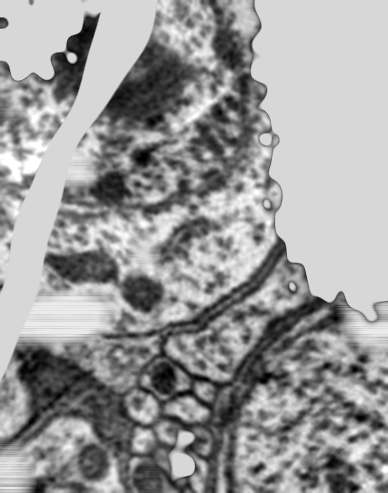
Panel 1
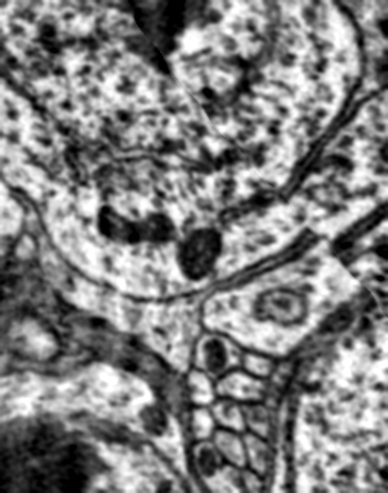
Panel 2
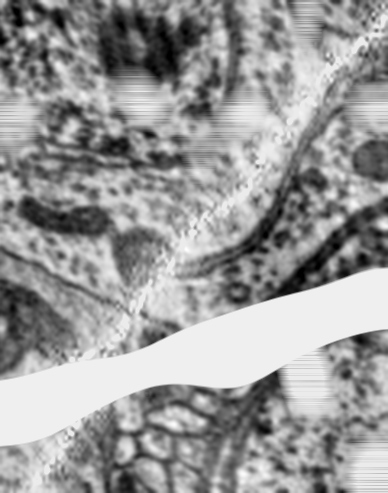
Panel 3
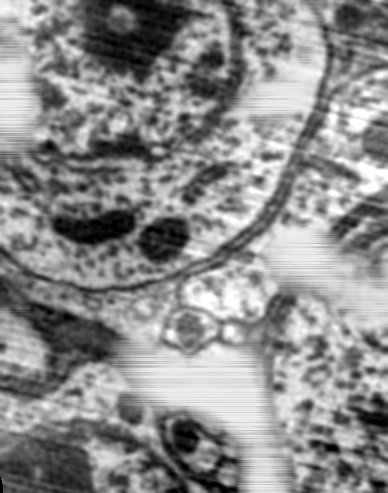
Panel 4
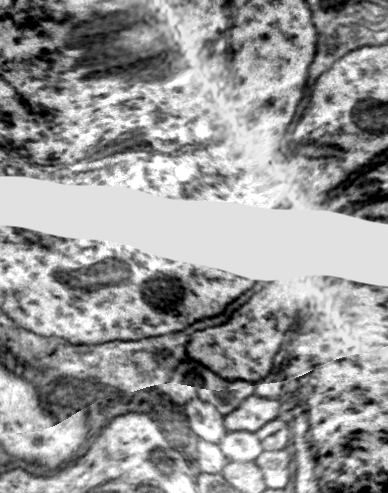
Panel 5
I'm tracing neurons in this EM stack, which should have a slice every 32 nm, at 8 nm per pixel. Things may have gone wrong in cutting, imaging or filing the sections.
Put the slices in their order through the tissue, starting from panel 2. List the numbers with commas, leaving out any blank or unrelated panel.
2, 3, 4, 5, 1

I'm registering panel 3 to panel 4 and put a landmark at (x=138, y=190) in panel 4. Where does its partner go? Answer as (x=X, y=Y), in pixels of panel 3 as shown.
(x=114, y=191)

